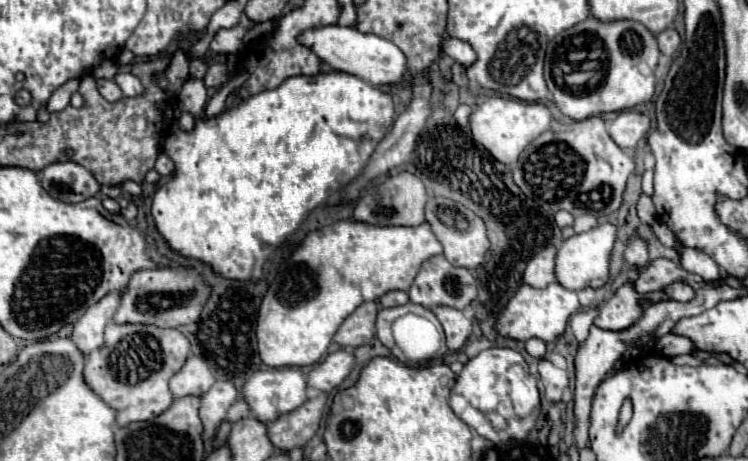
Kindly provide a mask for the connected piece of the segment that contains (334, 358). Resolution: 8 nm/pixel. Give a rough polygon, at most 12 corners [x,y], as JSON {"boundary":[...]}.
{"boundary":[[332,352],[306,374],[328,392],[350,374],[352,352]]}

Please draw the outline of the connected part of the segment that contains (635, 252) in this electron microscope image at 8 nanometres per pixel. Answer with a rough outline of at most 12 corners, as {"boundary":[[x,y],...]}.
{"boundary":[[630,240],[624,258],[644,268],[648,264],[648,242]]}

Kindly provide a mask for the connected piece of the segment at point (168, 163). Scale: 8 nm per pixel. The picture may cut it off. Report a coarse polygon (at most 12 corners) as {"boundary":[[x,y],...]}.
{"boundary":[[160,154],[156,160],[156,170],[162,176],[174,172],[174,162]]}

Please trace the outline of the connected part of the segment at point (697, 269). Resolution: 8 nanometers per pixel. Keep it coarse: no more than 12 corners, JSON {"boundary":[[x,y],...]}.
{"boundary":[[680,248],[684,270],[720,280],[718,264],[696,248]]}

